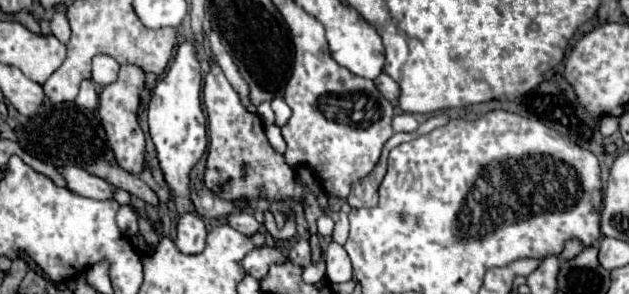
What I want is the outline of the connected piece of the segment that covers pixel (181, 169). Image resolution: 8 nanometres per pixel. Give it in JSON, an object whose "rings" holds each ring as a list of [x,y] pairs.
{"rings":[[[185,41],[177,47],[175,59],[165,71],[163,79],[155,85],[149,107],[147,107],[147,121],[149,133],[157,149],[159,165],[165,175],[167,185],[171,187],[171,195],[175,197],[179,223],[177,223],[177,239],[175,245],[185,255],[197,255],[205,247],[205,223],[195,213],[193,203],[189,199],[189,171],[191,167],[203,157],[207,149],[207,121],[201,111],[201,67],[197,59],[197,51],[193,43]]]}

